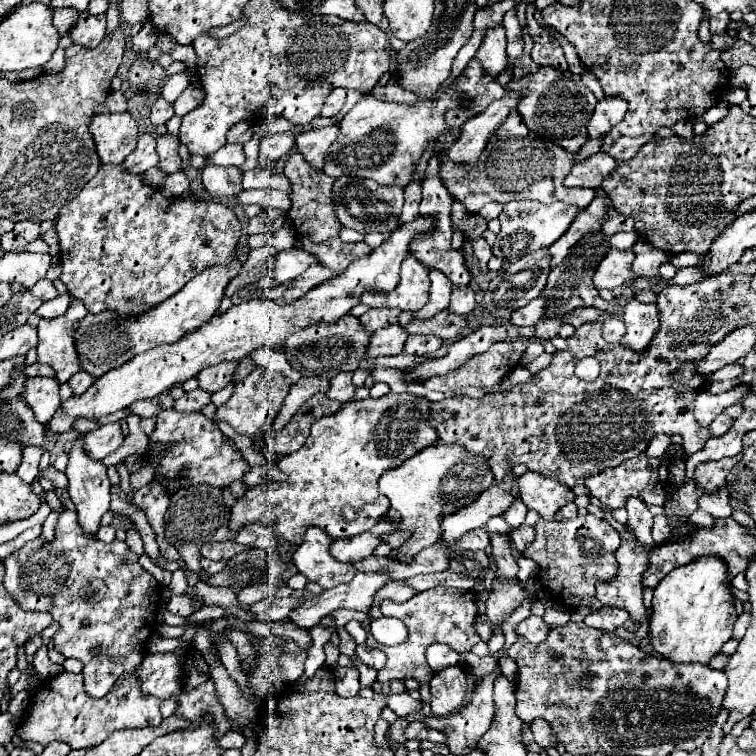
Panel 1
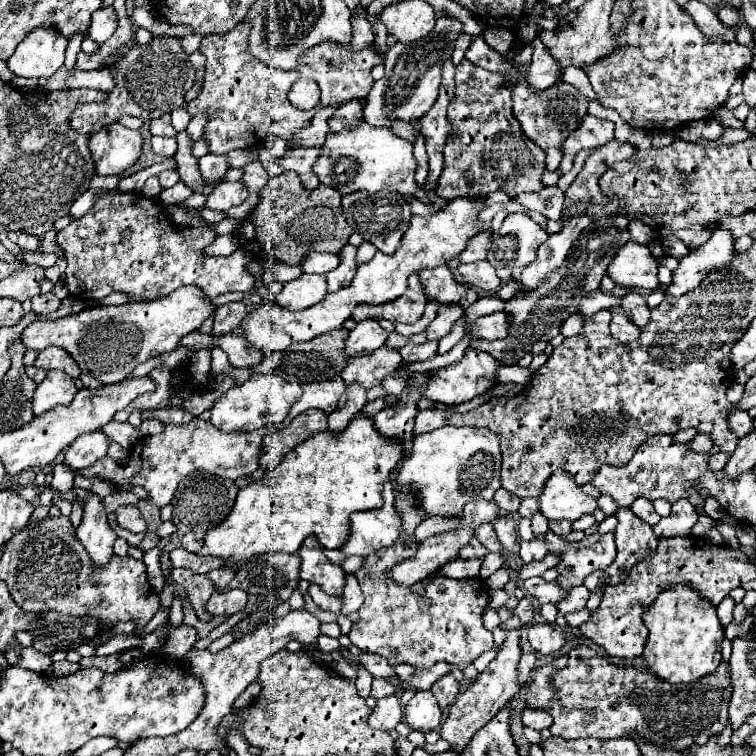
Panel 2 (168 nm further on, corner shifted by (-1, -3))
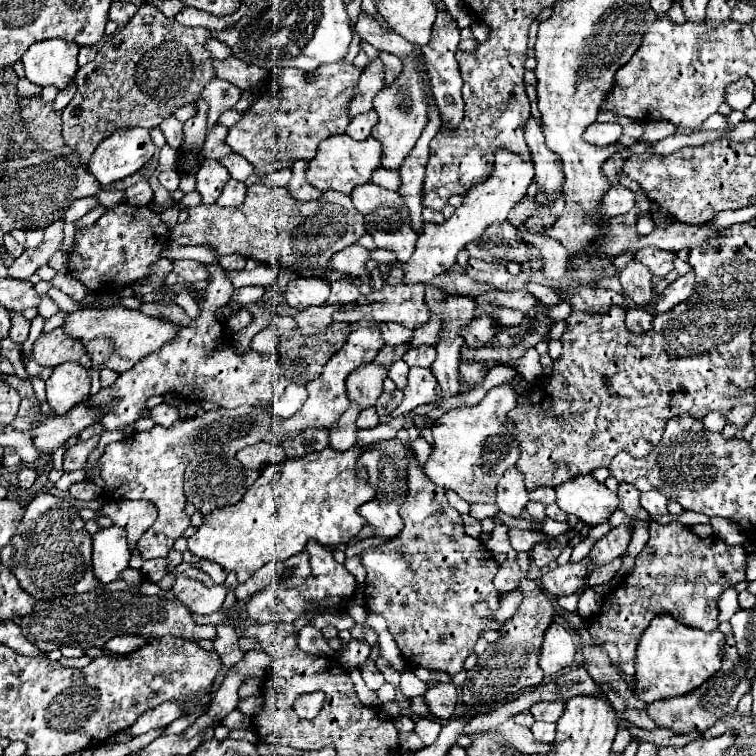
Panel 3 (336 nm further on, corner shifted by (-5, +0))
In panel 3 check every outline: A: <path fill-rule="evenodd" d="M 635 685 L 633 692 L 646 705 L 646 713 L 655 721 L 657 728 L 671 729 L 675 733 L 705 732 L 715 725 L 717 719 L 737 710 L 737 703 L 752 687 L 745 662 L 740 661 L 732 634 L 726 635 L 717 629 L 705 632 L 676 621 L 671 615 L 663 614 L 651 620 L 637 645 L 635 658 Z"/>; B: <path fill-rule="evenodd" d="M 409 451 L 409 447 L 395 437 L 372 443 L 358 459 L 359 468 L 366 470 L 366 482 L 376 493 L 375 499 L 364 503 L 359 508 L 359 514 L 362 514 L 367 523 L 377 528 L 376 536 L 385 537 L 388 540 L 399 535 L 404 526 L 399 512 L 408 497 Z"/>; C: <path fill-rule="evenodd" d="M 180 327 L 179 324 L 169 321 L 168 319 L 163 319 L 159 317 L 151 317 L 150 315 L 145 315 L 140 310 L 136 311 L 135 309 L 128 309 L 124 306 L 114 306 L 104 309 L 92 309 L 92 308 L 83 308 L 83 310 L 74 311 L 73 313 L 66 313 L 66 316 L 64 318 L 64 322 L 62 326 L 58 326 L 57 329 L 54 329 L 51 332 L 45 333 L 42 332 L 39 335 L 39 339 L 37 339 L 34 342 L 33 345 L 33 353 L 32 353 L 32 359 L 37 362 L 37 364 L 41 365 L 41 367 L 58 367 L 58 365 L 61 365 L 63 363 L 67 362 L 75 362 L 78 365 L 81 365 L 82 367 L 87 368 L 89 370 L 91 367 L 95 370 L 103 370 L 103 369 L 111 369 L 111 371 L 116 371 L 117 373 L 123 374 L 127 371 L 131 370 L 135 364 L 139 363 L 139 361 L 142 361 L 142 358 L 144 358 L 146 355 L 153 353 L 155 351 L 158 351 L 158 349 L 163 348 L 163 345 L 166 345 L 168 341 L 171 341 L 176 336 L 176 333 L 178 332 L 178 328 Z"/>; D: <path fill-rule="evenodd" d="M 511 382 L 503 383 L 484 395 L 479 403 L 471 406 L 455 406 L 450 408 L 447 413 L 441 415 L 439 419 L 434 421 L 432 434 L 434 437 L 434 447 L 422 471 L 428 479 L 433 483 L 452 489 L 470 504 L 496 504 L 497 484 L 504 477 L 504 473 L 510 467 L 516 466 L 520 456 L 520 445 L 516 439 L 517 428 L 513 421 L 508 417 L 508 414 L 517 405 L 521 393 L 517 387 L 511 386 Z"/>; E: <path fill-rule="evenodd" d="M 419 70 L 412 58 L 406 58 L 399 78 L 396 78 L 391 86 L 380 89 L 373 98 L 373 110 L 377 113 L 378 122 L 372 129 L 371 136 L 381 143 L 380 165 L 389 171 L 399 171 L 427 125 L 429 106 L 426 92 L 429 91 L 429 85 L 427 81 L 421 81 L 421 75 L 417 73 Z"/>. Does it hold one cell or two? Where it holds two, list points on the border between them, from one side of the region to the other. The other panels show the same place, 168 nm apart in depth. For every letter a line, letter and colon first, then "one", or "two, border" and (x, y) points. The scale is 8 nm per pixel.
A: two, border (726, 636), (721, 648), (720, 667), (698, 687), (687, 694), (664, 698), (647, 704)
B: one
C: two, border (62, 326), (61, 328), (68, 335), (74, 336), (82, 343), (90, 357), (92, 366)
D: one
E: one

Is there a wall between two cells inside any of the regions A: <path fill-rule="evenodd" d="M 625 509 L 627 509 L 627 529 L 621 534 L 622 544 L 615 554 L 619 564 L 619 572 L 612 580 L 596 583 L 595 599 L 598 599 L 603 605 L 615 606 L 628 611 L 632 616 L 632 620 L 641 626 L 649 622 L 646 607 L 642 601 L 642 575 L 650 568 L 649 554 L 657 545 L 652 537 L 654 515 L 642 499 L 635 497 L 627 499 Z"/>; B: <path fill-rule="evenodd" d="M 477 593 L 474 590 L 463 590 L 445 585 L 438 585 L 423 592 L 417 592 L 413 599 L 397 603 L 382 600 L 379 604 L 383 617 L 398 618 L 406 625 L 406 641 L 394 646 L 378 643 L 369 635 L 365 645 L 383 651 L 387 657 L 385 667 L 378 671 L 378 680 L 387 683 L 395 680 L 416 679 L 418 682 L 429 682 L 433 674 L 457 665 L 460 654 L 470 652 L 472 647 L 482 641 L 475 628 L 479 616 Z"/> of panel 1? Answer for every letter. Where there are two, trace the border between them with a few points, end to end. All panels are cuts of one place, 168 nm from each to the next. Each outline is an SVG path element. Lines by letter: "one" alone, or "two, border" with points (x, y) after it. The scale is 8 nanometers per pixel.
A: two, border (627, 528), (642, 543), (648, 554)
B: two, border (459, 654), (447, 644), (433, 643), (426, 650), (427, 663), (433, 673)

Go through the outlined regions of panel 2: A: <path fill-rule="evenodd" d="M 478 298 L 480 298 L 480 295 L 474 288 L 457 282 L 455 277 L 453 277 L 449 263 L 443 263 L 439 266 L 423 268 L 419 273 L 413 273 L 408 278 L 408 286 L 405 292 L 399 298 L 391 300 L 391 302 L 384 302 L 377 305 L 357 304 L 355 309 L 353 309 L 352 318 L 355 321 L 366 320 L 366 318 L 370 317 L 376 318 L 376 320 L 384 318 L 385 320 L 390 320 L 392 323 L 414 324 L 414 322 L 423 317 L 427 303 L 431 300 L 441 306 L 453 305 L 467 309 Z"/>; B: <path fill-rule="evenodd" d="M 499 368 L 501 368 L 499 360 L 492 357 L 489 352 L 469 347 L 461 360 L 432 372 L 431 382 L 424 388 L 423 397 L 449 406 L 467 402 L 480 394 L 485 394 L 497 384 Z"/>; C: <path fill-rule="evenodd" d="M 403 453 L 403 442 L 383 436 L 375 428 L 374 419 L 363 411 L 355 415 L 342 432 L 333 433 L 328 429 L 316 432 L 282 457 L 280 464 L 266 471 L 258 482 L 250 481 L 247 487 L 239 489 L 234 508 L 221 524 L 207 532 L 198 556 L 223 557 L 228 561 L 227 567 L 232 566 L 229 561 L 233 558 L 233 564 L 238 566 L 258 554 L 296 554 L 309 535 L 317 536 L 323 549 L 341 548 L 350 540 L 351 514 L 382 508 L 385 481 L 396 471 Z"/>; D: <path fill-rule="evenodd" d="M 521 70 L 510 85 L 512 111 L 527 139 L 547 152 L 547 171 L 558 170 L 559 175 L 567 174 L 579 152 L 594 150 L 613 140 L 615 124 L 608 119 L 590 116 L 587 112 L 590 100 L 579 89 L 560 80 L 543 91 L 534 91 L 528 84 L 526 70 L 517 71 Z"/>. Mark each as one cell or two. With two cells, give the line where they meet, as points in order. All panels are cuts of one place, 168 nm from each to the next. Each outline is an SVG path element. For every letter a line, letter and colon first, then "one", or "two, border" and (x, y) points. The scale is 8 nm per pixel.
A: two, border (418, 273), (419, 282), (430, 300)
B: one
C: one
D: two, border (587, 114), (561, 144), (562, 157), (558, 169)

